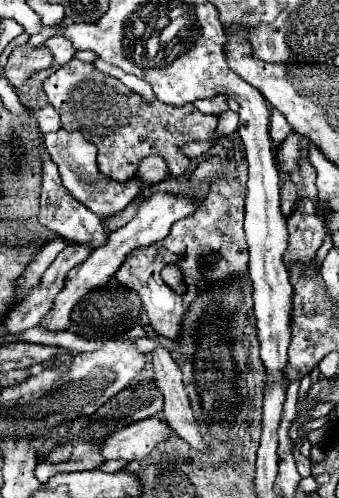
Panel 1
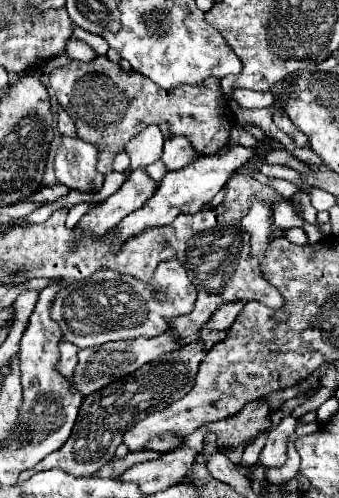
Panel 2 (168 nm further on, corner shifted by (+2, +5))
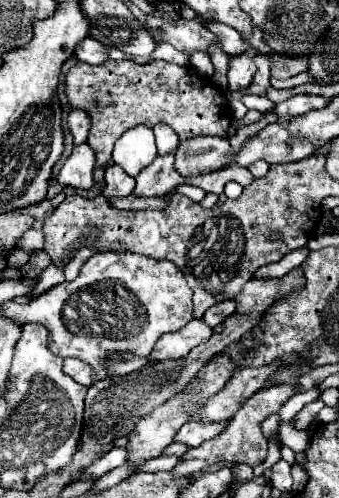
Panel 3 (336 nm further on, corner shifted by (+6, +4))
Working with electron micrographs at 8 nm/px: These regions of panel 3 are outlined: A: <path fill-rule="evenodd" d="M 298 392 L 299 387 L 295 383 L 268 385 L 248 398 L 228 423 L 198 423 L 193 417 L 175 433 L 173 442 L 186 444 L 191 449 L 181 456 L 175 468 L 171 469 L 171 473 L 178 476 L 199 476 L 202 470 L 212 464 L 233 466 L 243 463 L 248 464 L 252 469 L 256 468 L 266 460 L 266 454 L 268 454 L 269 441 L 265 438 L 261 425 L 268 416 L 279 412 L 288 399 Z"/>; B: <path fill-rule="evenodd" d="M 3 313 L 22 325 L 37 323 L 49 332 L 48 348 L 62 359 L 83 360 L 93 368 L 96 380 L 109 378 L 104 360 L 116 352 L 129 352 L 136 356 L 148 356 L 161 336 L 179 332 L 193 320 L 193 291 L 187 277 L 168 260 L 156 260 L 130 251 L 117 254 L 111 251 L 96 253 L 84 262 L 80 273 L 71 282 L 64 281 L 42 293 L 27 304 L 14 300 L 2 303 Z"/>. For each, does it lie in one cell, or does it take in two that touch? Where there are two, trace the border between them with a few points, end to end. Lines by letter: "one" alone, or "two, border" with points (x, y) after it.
A: two, border (227, 423), (220, 433), (205, 439), (191, 448)
B: one

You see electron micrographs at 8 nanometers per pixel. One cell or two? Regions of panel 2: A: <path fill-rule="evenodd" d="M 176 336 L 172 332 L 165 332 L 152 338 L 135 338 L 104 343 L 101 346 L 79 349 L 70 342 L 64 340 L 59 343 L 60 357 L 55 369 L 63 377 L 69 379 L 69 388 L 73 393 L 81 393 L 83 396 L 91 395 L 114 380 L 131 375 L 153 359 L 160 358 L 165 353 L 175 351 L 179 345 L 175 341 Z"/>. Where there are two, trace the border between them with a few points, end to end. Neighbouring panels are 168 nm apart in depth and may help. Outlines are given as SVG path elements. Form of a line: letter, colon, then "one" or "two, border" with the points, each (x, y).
A: two, border (79, 349), (76, 352), (77, 362), (69, 378)

